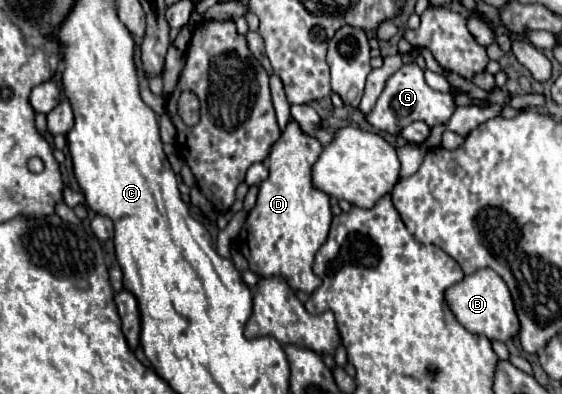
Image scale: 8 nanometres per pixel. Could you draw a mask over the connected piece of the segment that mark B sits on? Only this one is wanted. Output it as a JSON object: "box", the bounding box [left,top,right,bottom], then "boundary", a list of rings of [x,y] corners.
{"box":[446,268,518,342],"boundary":[[[480,268],[472,274],[466,274],[460,282],[446,290],[446,304],[450,306],[456,320],[470,332],[482,334],[490,340],[506,342],[518,334],[518,316],[514,312],[514,304],[504,280],[490,268]]]}

